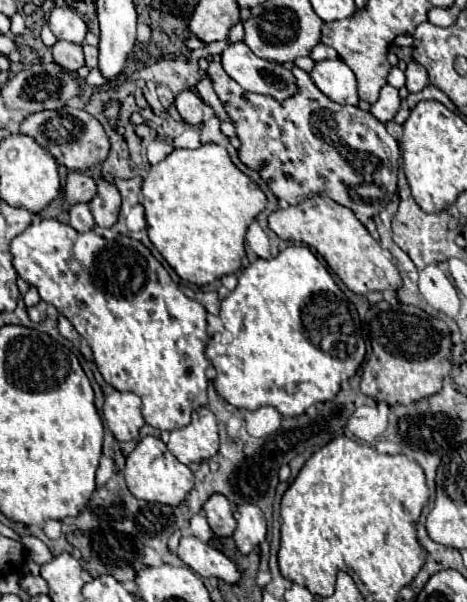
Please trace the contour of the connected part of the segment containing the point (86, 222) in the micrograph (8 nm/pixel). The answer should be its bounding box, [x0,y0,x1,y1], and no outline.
[70,202,94,232]

